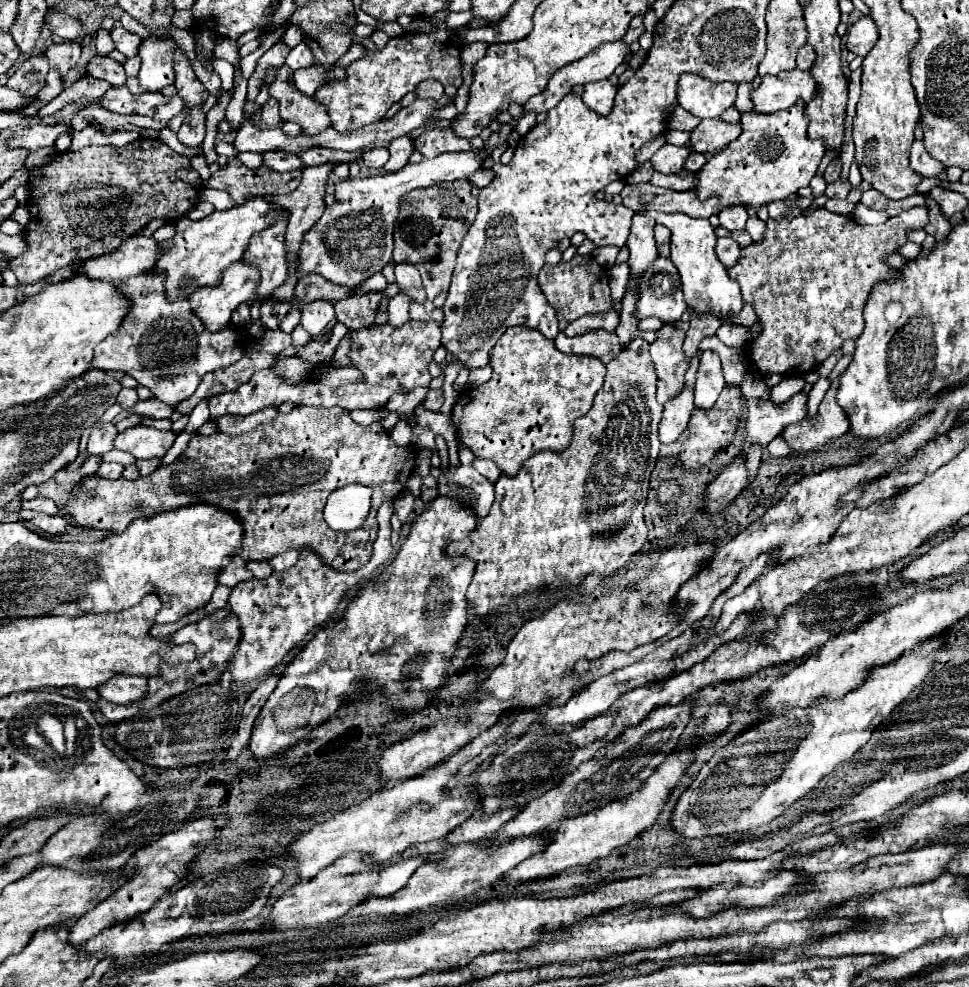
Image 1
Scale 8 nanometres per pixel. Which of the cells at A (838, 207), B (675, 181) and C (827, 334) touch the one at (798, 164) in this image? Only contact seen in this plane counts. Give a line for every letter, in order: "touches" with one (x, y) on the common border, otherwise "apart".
A: apart
B: touches (696, 180)
C: touches (781, 199)

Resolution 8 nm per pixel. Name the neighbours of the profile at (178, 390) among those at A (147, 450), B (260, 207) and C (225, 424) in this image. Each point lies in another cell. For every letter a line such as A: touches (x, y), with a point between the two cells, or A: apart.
A: apart
B: touches (164, 289)
C: apart

